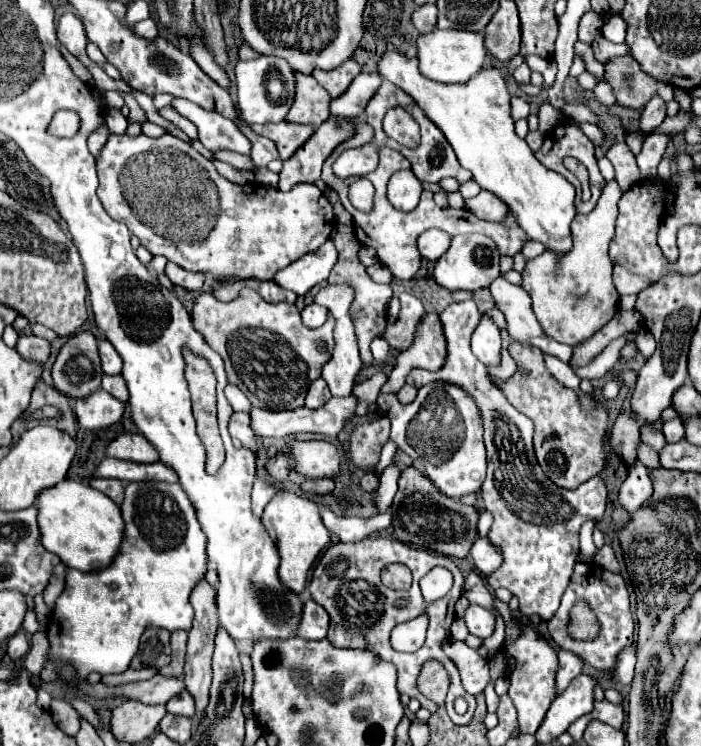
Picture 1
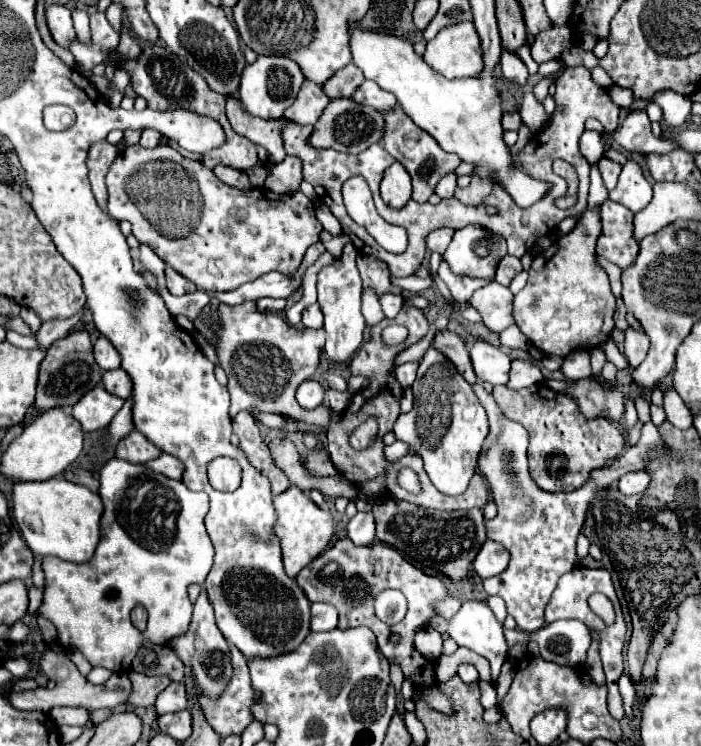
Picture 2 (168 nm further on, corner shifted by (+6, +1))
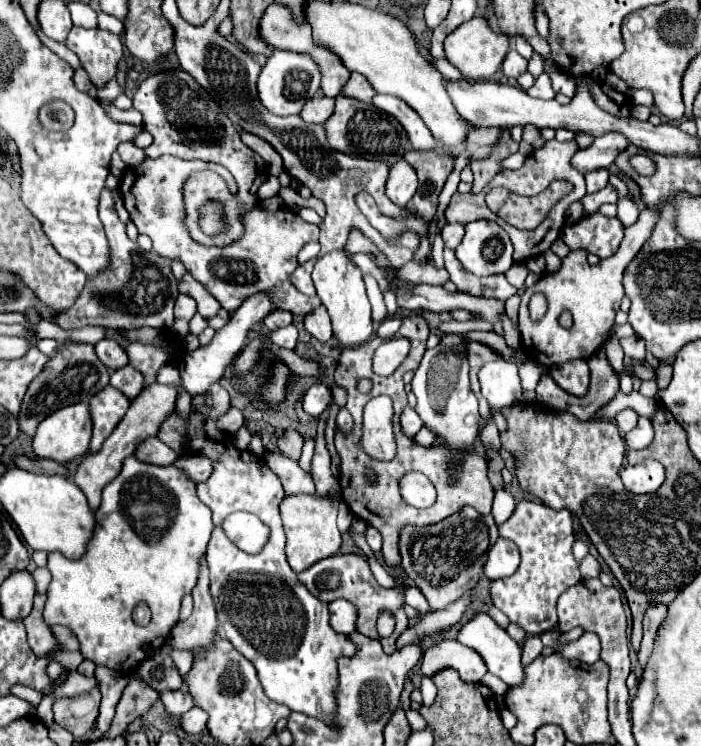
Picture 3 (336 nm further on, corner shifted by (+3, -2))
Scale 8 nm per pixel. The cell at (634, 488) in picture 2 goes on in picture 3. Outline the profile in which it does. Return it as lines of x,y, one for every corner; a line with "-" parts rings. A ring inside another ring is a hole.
642,461
638,465
626,465
620,471
622,483
632,493
654,493
664,483
664,467
656,461

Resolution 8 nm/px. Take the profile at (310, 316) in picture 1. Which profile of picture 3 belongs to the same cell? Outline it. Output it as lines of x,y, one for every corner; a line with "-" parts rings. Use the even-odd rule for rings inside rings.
318,307
312,313
308,313
304,319
304,327
312,337
316,337
322,343
332,337
330,315
328,315
328,311
324,311
324,307

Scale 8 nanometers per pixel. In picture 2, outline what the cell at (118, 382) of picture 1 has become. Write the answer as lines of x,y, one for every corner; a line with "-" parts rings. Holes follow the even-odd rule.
117,368
117,370
109,370
109,372
103,372
103,386
107,392
127,400
131,396
131,378
127,376
127,372
123,368

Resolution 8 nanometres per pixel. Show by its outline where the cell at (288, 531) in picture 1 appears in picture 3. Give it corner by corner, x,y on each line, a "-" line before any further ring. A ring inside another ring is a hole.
290,495
280,505
284,531
286,531
286,557
290,567
298,573
308,569
312,563
332,557
338,553
342,545
340,531
336,527
336,515
338,509
334,501
314,495

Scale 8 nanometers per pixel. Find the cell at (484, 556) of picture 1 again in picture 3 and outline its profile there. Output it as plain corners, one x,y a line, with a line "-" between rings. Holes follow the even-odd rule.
498,539
488,553
488,561
484,565
484,575
488,579
504,579
516,573
520,565
520,551
512,541

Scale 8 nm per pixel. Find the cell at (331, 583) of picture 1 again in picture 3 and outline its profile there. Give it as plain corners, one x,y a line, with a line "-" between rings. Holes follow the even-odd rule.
348,553
348,555
326,557
324,561
314,563
312,567
304,569
302,573
298,573
298,579
320,601
330,603
330,601
340,599
340,597
352,601
358,607
358,627
356,627
358,633
368,635
372,639
378,639
382,643
384,653
394,653
398,635
408,627
408,617
406,617
404,609
402,609
402,605
404,605
404,583
402,583
400,577
396,577
396,581
398,581
396,589
382,589
376,583
376,579
374,579
374,575
372,575
372,571
368,567
368,561
362,555
358,555
358,553
-
382,609
390,611
394,615
394,619
396,619
396,629
394,629
394,633
390,637
380,637
378,631
376,631
376,619
378,619
378,615
380,615

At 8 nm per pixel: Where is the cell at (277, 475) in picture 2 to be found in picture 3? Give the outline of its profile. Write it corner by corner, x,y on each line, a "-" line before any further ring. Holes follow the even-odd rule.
268,455
266,465
280,477
284,491
288,495
296,495
296,493
314,493
314,481
310,477
310,473
306,473
298,461
286,459
282,455

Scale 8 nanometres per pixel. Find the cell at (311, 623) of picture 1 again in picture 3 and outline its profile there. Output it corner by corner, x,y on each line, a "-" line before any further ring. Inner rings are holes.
336,599
330,603
330,625
334,631
350,635
356,631
358,611
348,599

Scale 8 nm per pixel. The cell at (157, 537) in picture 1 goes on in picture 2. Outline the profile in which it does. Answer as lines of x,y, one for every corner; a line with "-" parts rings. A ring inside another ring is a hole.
111,458
99,470
99,482
99,496
105,504
101,518
101,542
87,564
73,564
55,556
43,558
45,592
39,612
55,624
57,642
65,650
81,652
91,666
101,666
111,672
127,672
137,648
141,646
141,638
155,638
155,644
167,644
171,638
181,636
181,632
189,628
193,604
187,588
193,582
201,584
213,566
213,544
203,526
203,518
209,510
209,498
185,488
179,480
165,478
141,464
131,464
119,458
-
137,604
143,604
149,612
147,630
143,634
129,618

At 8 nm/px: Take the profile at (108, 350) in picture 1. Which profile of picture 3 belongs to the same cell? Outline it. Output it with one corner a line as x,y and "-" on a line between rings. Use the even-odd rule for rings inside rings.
102,339
100,343
96,343
94,349
96,349
96,355
100,357
100,361
112,371
128,365
128,355
124,355
122,345
114,339

